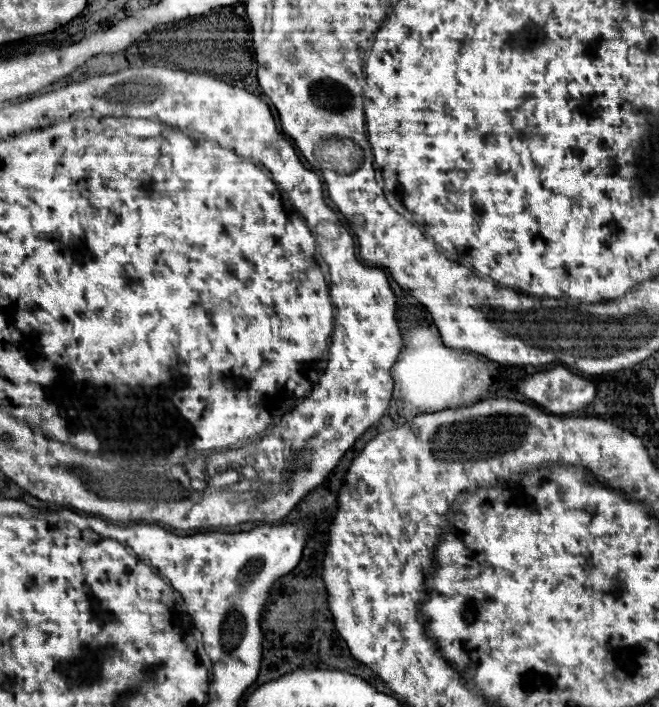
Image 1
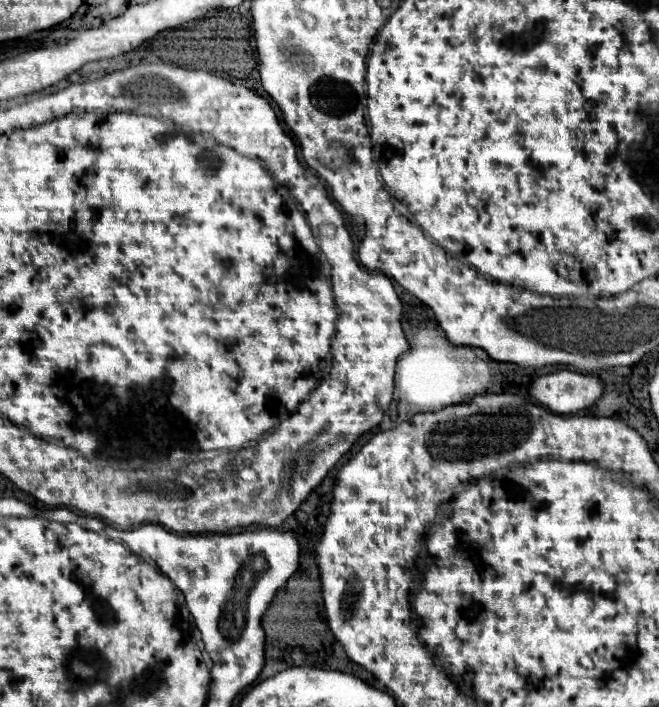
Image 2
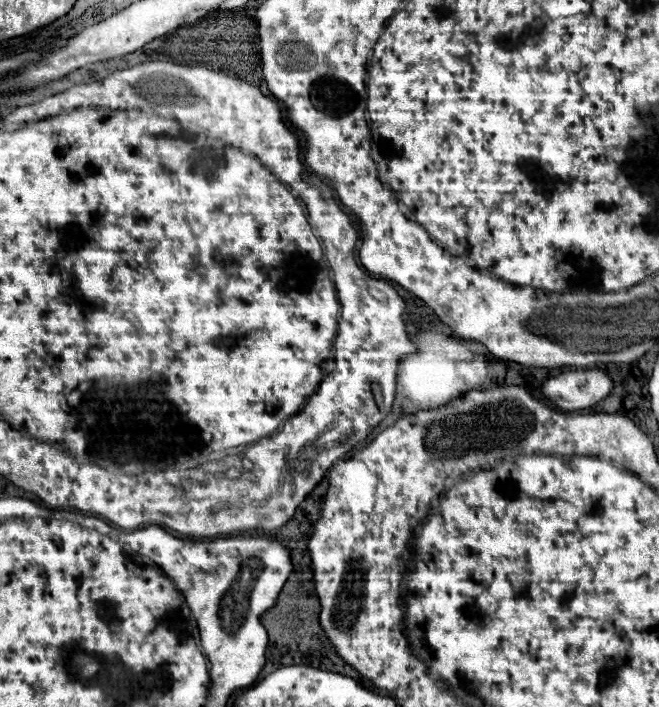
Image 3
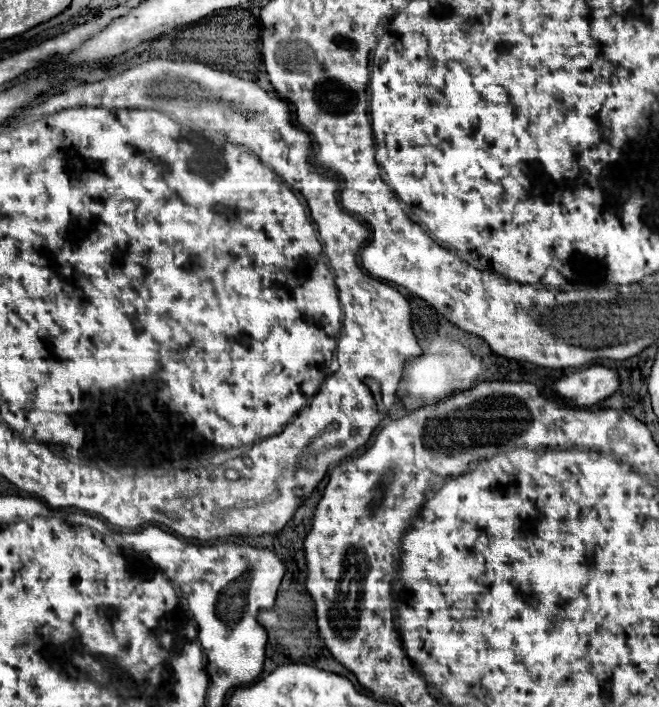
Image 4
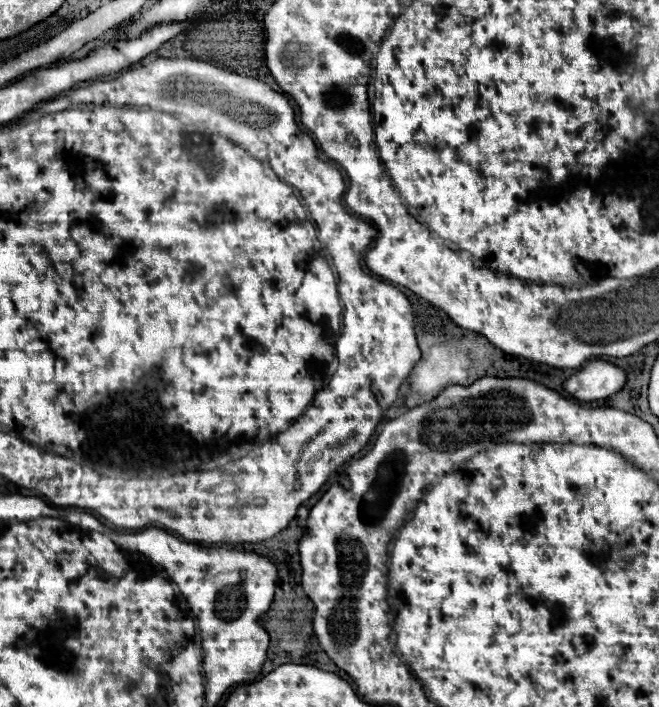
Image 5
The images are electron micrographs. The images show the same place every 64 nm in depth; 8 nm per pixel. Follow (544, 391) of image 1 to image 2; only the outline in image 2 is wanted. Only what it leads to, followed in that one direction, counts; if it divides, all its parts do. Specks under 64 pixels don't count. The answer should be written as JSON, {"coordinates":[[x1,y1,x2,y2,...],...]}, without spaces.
{"coordinates":[[570,370,540,376,530,386,530,396,552,412,568,414,592,406,602,398,606,386,598,376,586,376]]}

